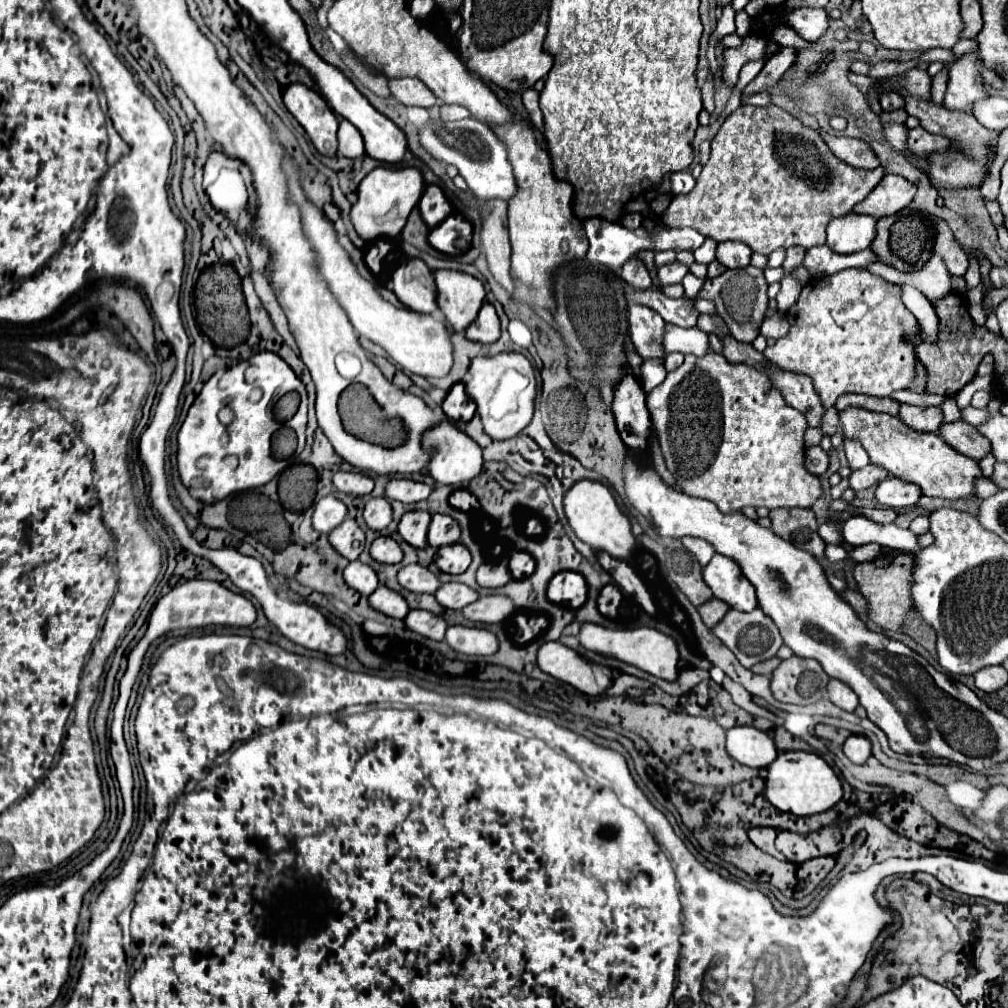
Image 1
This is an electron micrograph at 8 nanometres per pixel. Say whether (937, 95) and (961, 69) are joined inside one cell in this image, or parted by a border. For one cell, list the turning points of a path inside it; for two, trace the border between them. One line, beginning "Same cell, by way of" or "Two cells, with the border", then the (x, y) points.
Two cells, with the border (943, 104), (943, 101), (945, 99), (945, 91), (947, 91), (947, 81), (949, 81), (949, 69), (951, 69), (951, 66)

